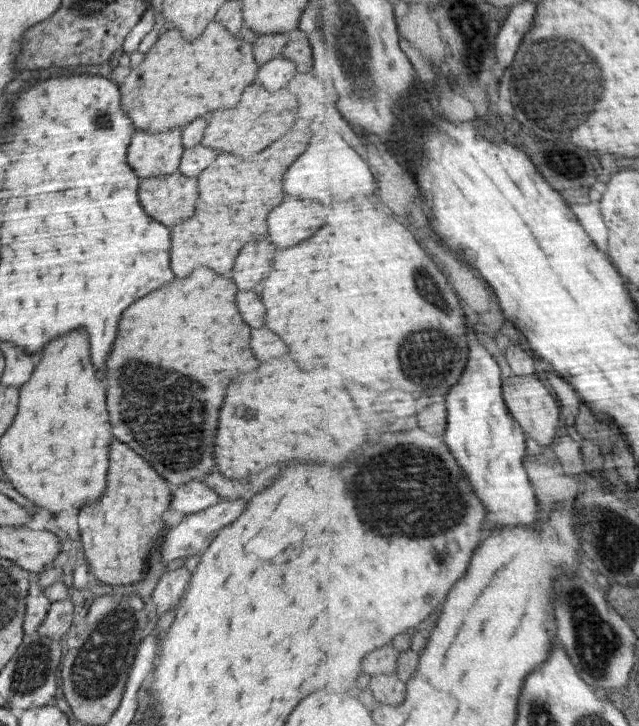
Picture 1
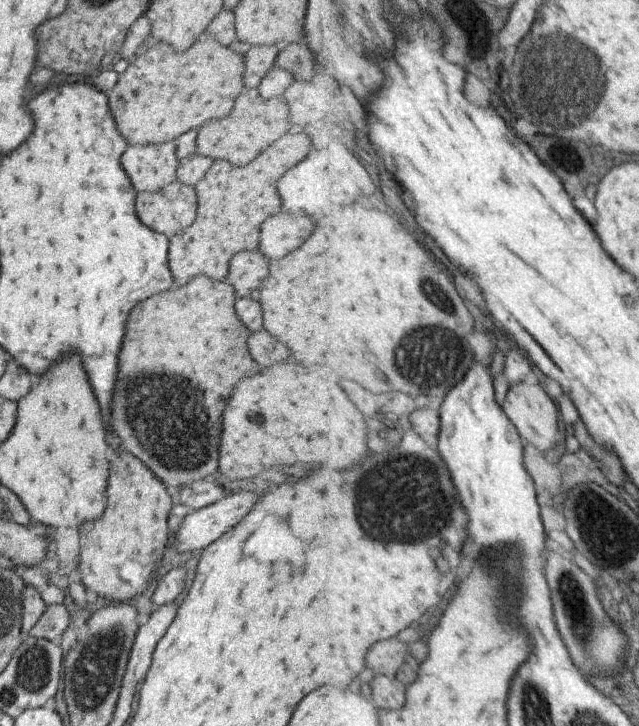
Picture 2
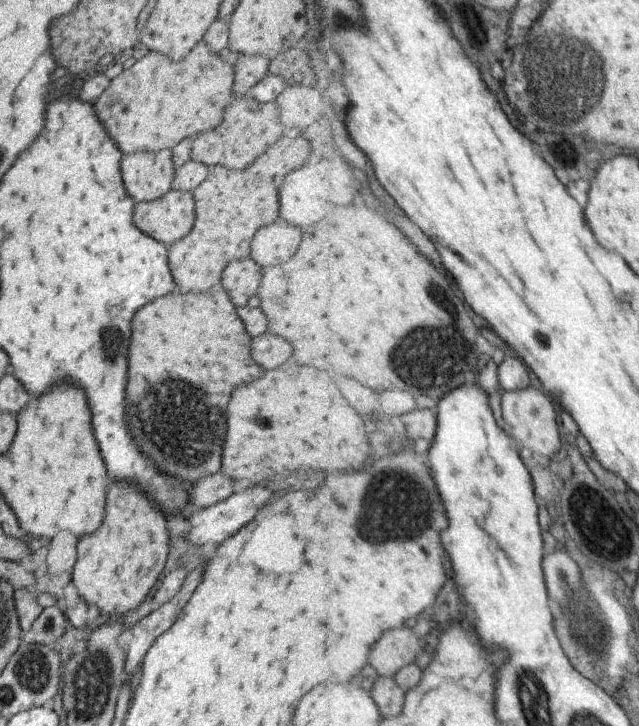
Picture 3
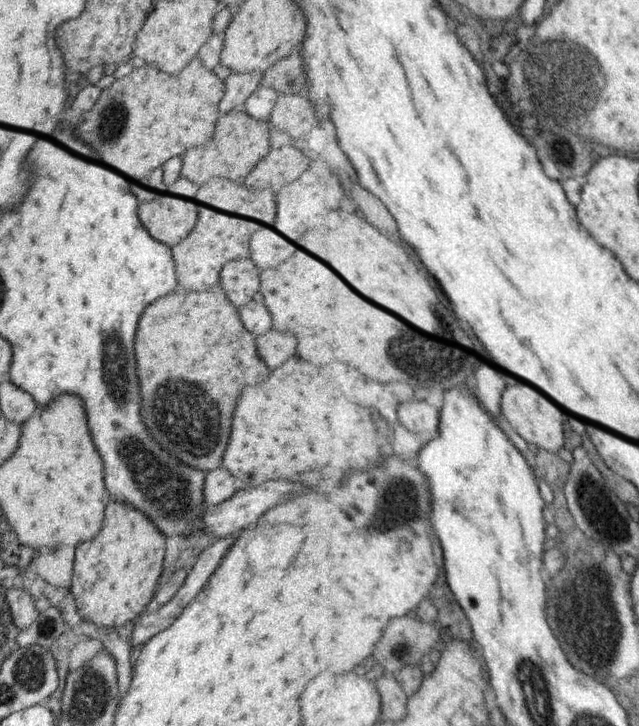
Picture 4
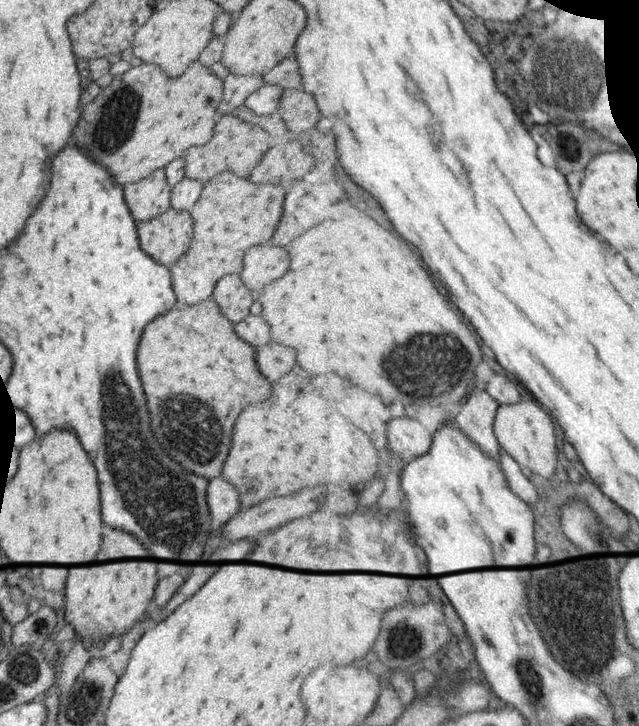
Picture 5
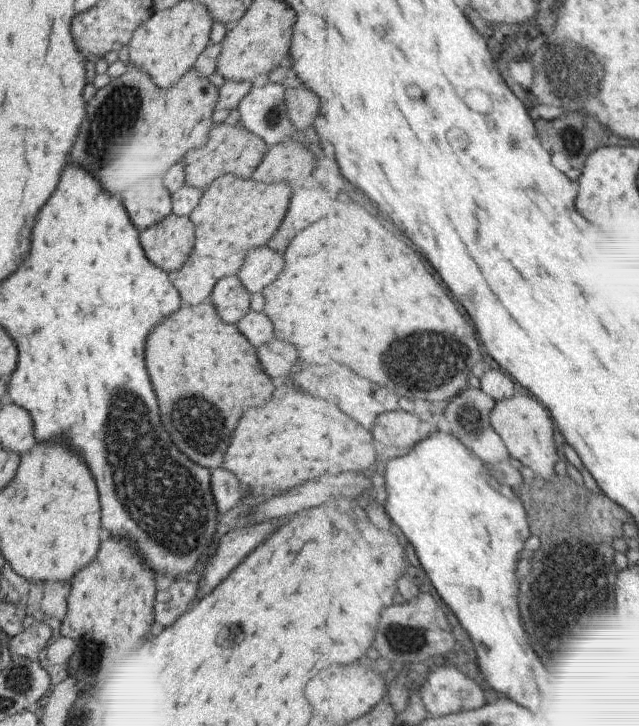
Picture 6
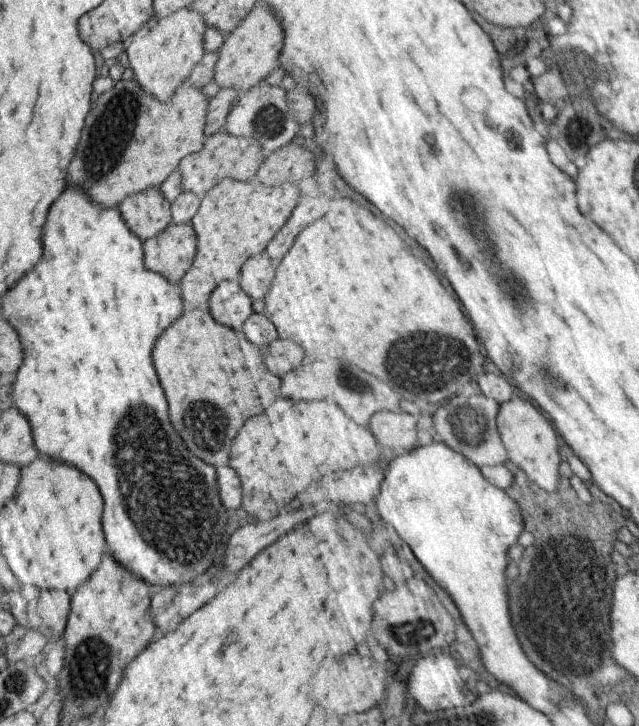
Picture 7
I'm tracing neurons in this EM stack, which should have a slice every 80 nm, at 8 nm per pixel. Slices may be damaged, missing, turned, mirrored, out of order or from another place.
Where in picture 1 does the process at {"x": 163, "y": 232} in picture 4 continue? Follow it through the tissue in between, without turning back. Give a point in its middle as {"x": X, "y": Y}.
{"x": 169, "y": 200}

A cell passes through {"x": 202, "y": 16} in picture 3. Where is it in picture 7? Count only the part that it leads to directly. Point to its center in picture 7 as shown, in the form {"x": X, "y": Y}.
{"x": 163, "y": 51}

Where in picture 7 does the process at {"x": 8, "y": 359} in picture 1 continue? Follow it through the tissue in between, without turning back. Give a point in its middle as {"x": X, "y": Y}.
{"x": 12, "y": 438}

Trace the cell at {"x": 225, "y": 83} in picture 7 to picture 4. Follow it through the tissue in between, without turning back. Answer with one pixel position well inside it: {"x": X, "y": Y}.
{"x": 267, "y": 27}

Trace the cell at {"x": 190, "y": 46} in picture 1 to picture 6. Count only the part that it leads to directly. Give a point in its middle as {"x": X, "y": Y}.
{"x": 132, "y": 130}

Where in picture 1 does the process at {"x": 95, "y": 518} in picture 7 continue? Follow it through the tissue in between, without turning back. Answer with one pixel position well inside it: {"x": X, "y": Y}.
{"x": 56, "y": 454}

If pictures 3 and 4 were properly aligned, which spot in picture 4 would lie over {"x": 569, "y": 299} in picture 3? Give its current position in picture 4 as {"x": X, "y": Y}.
{"x": 566, "y": 306}

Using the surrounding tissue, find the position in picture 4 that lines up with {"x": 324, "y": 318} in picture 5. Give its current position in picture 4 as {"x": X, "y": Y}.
{"x": 328, "y": 305}

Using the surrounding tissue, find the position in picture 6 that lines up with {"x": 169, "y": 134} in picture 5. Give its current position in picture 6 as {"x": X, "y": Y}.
{"x": 169, "y": 132}

